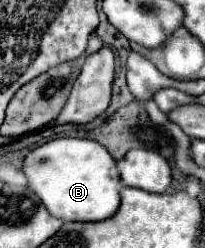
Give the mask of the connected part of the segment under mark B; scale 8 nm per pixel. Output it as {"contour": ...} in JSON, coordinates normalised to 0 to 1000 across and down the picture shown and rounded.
{"contour":[[[263,560],[176,593],[117,641],[137,746],[224,843],[312,891],[507,891],[585,835],[585,690],[527,601],[449,560]]]}

